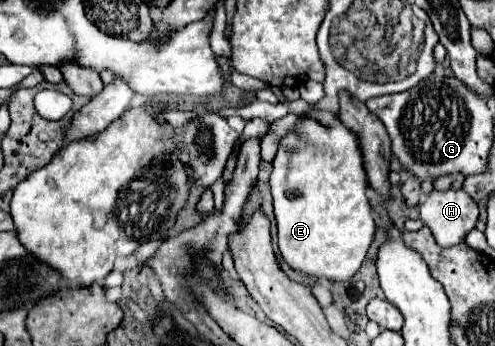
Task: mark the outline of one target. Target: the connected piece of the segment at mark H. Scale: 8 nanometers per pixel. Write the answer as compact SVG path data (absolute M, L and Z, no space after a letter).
M461 189L459 191L431 191L425 197L425 201L419 205L419 213L421 213L421 221L431 229L439 247L453 247L463 243L479 217L477 203Z

